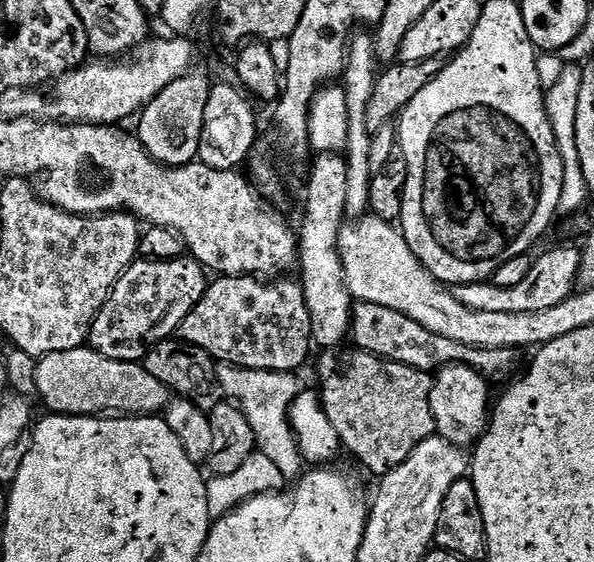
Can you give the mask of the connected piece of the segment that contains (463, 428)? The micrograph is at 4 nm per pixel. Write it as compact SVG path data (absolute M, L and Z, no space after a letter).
M450 363L447 367L439 368L431 385L431 408L438 438L464 449L479 442L487 429L489 404L492 402L483 379L486 378L480 372L463 363Z

